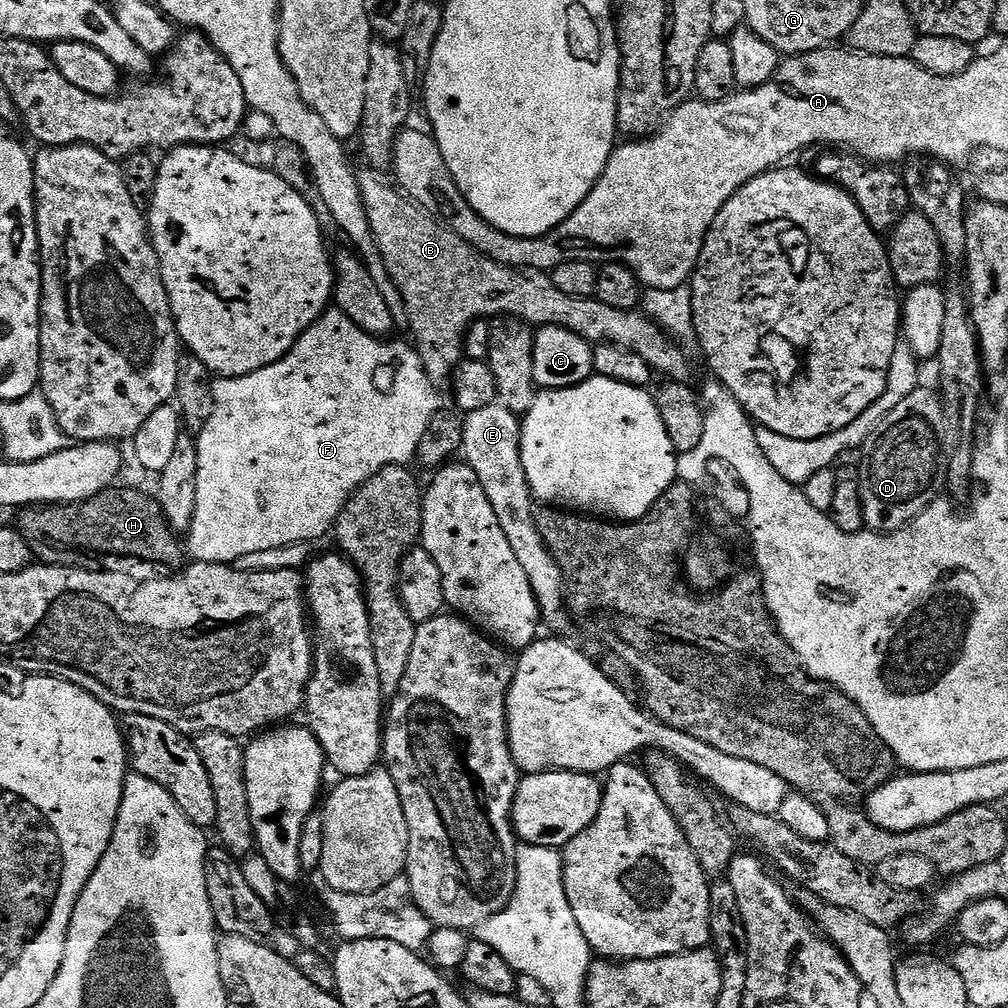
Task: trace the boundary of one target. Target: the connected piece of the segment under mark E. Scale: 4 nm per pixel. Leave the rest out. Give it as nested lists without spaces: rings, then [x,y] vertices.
[[[497,402],[490,406],[482,406],[482,410],[474,410],[463,417],[464,447],[463,459],[478,474],[478,482],[482,482],[482,490],[486,490],[486,498],[490,498],[490,506],[494,506],[494,514],[498,518],[498,526],[502,526],[502,534],[506,534],[506,542],[510,542],[510,550],[514,550],[522,570],[526,570],[526,578],[530,578],[530,586],[536,595],[540,614],[545,625],[553,628],[553,633],[560,634],[570,621],[566,611],[566,585],[564,572],[560,564],[552,556],[546,546],[542,534],[536,525],[534,497],[526,470],[522,466],[520,453],[520,433],[522,420],[503,404]]]

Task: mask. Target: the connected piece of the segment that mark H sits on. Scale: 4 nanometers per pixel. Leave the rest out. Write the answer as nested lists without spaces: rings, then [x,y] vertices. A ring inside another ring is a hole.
[[[120,487],[107,488],[105,492],[94,494],[94,498],[86,498],[77,504],[25,506],[18,512],[18,531],[36,546],[43,540],[49,540],[64,548],[77,548],[80,552],[129,556],[132,560],[145,560],[148,564],[172,568],[168,570],[179,569],[185,563],[186,548],[181,537],[170,526],[166,514],[162,514],[162,506],[155,495],[148,493],[147,496],[136,488]]]

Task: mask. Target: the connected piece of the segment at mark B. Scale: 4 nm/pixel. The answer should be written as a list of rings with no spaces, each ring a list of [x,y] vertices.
[[[371,166],[361,167],[358,172],[360,193],[366,210],[366,218],[380,247],[388,277],[398,286],[404,299],[404,309],[408,315],[407,327],[412,328],[411,339],[414,341],[416,352],[422,358],[422,366],[432,383],[440,386],[443,380],[453,379],[457,364],[465,355],[464,335],[476,320],[485,318],[519,318],[525,324],[547,326],[553,324],[566,328],[589,342],[601,344],[616,344],[641,356],[652,367],[653,373],[660,372],[672,382],[684,382],[689,378],[692,368],[688,365],[688,356],[659,324],[648,319],[643,311],[633,310],[623,312],[614,310],[614,306],[606,306],[595,298],[583,300],[570,298],[570,294],[562,294],[558,286],[554,286],[548,272],[525,270],[523,268],[508,268],[482,254],[470,242],[458,238],[458,234],[450,231],[445,224],[440,223],[430,212],[425,212],[415,200],[409,198],[399,187],[393,186],[383,171]]]

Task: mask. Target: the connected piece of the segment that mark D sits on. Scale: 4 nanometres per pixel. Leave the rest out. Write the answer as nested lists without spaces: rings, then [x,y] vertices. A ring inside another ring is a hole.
[[[897,346],[894,358],[890,358],[886,390],[882,390],[882,398],[878,398],[870,410],[858,414],[850,426],[813,440],[786,438],[782,434],[774,434],[774,430],[769,428],[757,427],[756,437],[758,446],[762,446],[762,454],[770,458],[770,466],[774,466],[782,478],[802,486],[814,478],[818,470],[833,467],[843,452],[852,452],[865,443],[864,461],[858,464],[865,529],[886,533],[905,528],[945,491],[947,478],[948,459],[942,442],[942,410],[936,408],[934,394],[927,387],[912,392],[920,380],[920,367],[921,361],[909,348]]]

